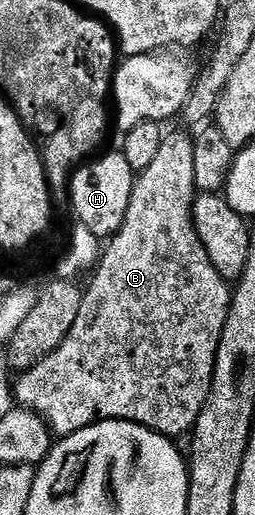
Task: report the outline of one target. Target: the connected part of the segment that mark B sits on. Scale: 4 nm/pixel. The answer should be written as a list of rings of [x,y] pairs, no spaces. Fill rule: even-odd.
[[[166,132],[161,138],[159,152],[155,154],[151,167],[144,169],[133,182],[131,207],[127,207],[127,219],[123,219],[123,227],[119,227],[116,235],[104,246],[100,260],[92,270],[93,282],[84,290],[82,306],[79,308],[74,327],[53,354],[47,355],[41,362],[35,363],[16,378],[16,404],[22,409],[39,414],[58,438],[70,437],[75,431],[83,431],[83,427],[91,427],[100,421],[130,421],[156,433],[162,433],[164,437],[170,439],[178,439],[177,437],[183,436],[184,433],[185,436],[192,434],[193,427],[209,398],[215,375],[215,355],[219,351],[219,339],[223,339],[223,327],[227,323],[231,300],[230,282],[225,281],[223,275],[215,271],[215,267],[211,267],[211,259],[207,259],[203,243],[199,243],[199,235],[193,222],[193,199],[196,196],[198,192],[195,183],[193,137],[185,133]]]

